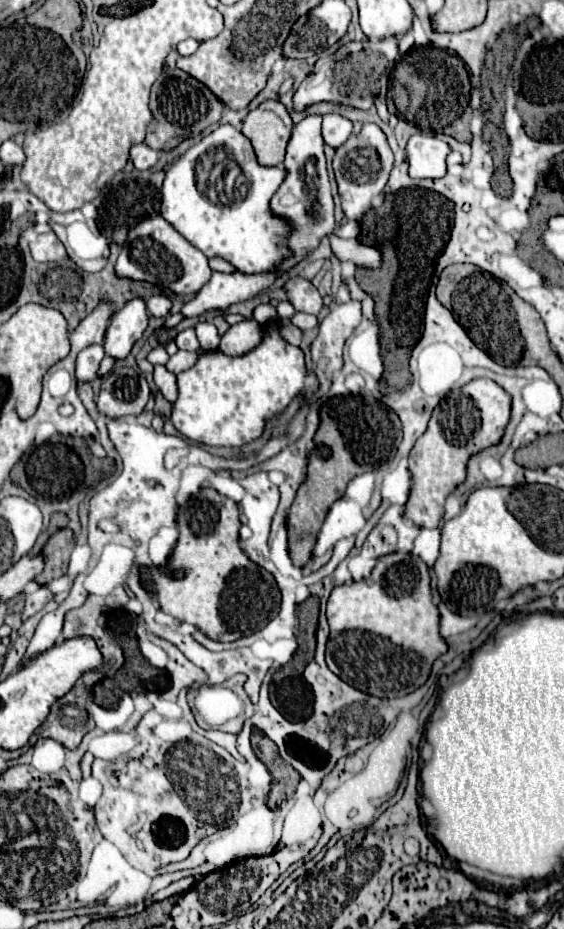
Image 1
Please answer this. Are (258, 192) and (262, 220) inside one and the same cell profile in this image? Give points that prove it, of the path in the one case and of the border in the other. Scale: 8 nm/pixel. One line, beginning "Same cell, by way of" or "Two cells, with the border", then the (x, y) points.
Same cell, by way of (259, 206)

